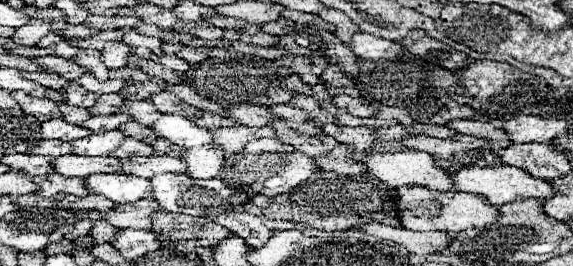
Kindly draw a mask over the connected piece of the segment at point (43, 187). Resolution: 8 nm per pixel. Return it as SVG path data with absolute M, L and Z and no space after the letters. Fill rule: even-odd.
M52 172L52 174L46 174L46 176L36 176L36 184L40 186L36 190L38 196L42 198L50 198L50 196L56 196L56 194L74 194L78 196L78 186L84 186L84 178L78 178L78 176L62 176L58 172Z

